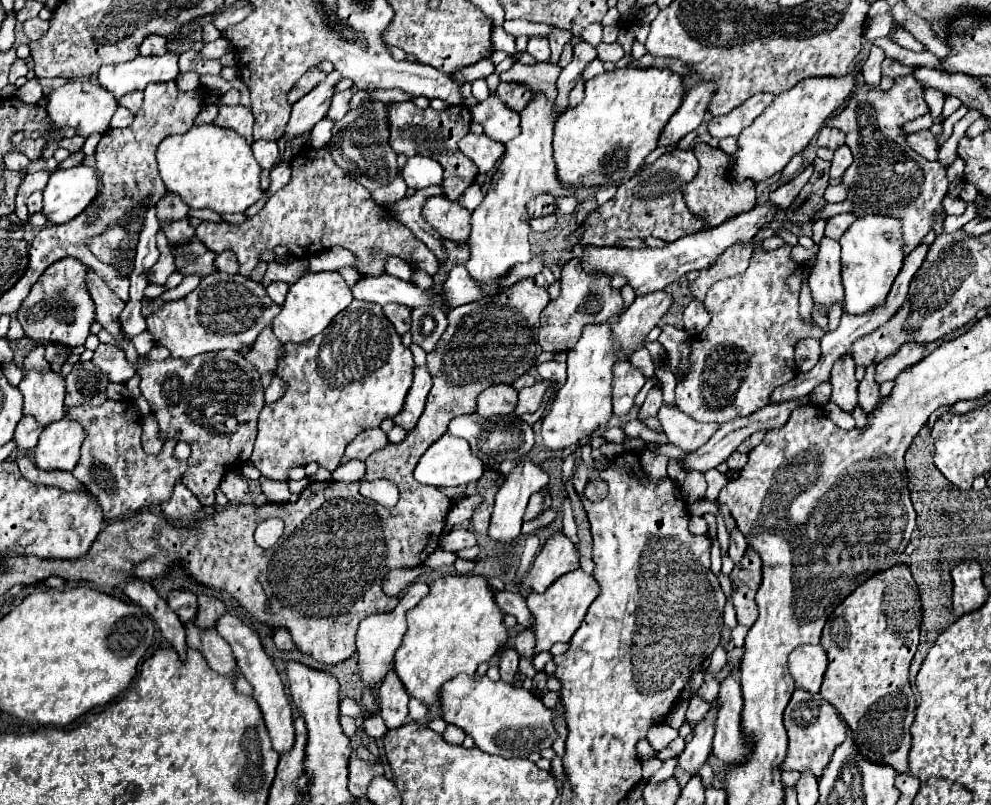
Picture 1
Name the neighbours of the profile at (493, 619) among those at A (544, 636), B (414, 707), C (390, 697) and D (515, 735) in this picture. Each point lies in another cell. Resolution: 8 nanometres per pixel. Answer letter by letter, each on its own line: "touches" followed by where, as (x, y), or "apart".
A: apart
B: touches (419, 700)
C: touches (401, 680)
D: touches (451, 679)

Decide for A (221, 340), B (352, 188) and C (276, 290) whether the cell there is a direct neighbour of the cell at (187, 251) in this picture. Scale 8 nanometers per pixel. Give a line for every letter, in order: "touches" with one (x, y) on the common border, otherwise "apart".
A: touches (210, 274)
B: touches (205, 244)
C: apart

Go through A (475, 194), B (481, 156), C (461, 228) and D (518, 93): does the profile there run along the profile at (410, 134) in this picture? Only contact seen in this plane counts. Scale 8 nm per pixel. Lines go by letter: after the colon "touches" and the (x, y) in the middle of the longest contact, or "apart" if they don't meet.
A: touches (464, 192)
B: touches (465, 154)
C: touches (449, 199)
D: apart

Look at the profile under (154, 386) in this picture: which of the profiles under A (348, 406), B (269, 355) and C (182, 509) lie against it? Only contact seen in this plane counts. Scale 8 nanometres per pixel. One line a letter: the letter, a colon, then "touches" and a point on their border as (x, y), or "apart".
A: touches (256, 432)
B: touches (252, 364)
C: touches (191, 492)

